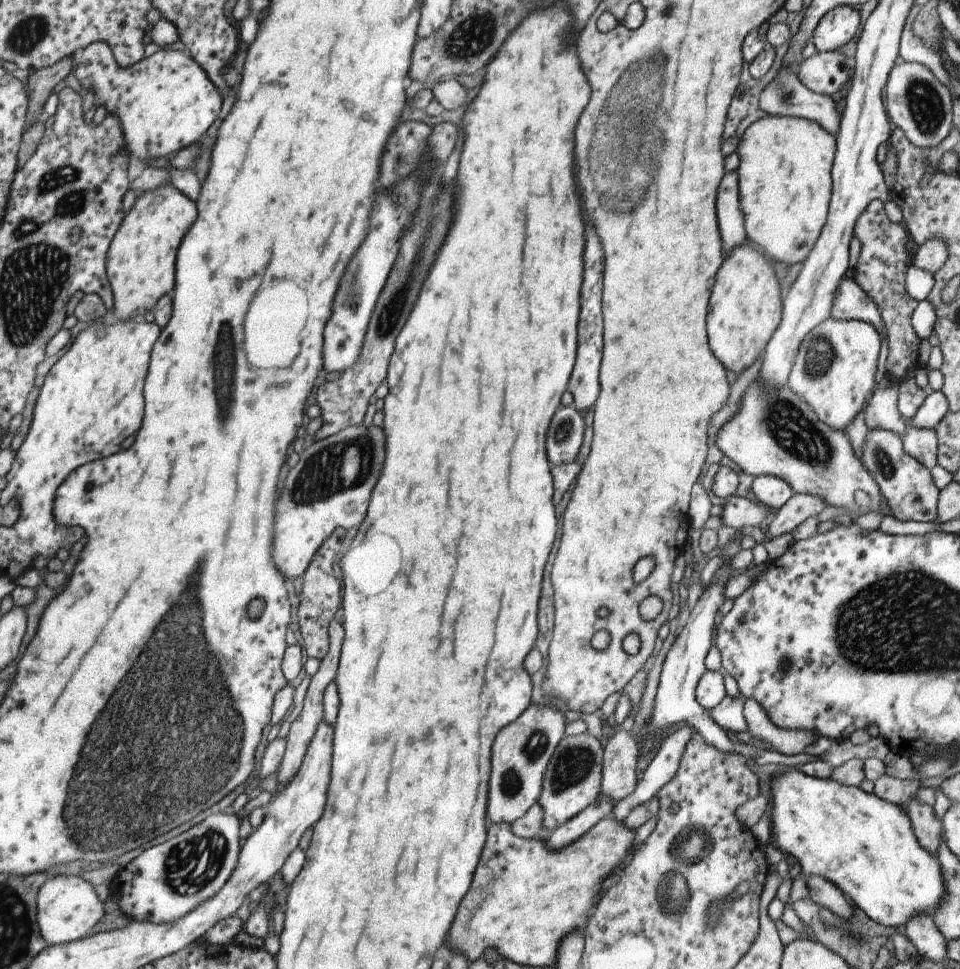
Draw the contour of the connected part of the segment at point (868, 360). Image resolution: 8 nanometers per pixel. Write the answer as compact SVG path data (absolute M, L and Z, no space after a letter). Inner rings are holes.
M829 316L814 326L800 342L786 385L805 401L823 424L844 431L844 427L863 406L863 400L875 389L879 346L879 333L872 324Z

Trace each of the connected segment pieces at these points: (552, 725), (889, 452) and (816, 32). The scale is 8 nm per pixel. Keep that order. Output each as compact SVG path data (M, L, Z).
M529 703L517 720L501 728L501 732L495 736L491 746L493 766L489 776L486 808L491 823L512 823L537 801L547 763L564 736L565 724L560 710L543 703Z
M867 429L861 445L861 464L878 484L881 497L885 498L885 504L890 508L893 517L897 520L935 522L938 489L933 485L929 471L902 449L900 435L885 429Z
M843 5L832 8L818 20L813 29L813 46L819 53L837 50L853 38L857 26L859 17L853 7Z

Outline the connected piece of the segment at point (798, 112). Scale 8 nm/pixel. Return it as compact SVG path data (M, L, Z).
M781 68L771 82L762 88L758 99L758 107L769 115L780 117L797 117L816 122L823 130L833 136L837 132L840 116L835 112L835 103L831 97L811 92L804 84L799 82L794 70Z

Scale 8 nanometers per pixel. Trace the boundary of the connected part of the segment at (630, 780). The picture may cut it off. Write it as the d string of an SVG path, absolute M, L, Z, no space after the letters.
M617 730L602 749L601 795L618 801L633 792L637 782L635 764L638 755L639 748L635 740L627 731Z

